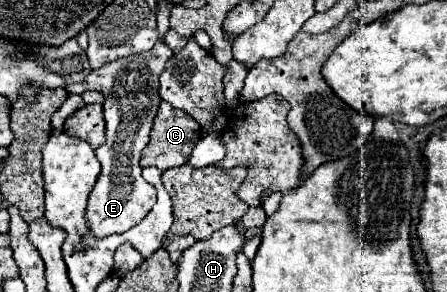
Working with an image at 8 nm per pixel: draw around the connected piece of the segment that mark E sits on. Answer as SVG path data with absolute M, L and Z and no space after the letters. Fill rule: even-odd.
M160 41L144 55L130 55L106 63L100 69L94 69L82 83L66 87L68 93L84 93L94 89L104 93L106 97L106 143L96 149L96 157L102 163L102 171L88 197L86 207L86 225L98 239L104 239L114 233L124 233L126 229L138 225L156 203L154 185L142 179L142 167L138 161L142 149L150 139L150 129L162 103L158 95L158 77L162 75L164 63L170 55L172 49Z

